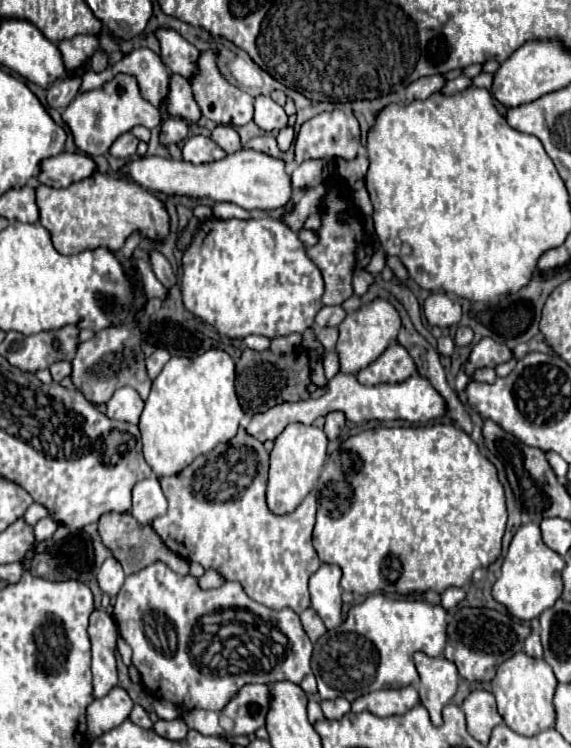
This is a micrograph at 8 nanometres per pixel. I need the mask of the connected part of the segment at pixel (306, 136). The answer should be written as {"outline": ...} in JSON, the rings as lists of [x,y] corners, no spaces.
{"outline":[[[343,110],[321,112],[301,124],[295,138],[295,162],[301,164],[303,160],[337,160],[337,158],[353,160],[357,156],[359,140],[361,140],[359,122],[351,112]]]}

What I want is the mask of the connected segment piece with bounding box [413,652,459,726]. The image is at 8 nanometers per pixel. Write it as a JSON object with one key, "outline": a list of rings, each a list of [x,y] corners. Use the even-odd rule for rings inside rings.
{"outline":[[[421,652],[415,654],[413,662],[421,676],[421,682],[419,682],[421,704],[427,708],[431,722],[435,726],[441,726],[443,724],[441,710],[445,704],[451,702],[451,698],[455,696],[457,684],[459,684],[457,668],[453,662],[449,662],[443,656],[429,658]]]}

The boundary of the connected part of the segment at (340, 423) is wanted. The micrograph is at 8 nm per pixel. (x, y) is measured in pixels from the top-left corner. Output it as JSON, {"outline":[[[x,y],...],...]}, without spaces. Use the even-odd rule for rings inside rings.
{"outline":[[[333,412],[325,418],[325,434],[329,440],[335,440],[341,432],[341,428],[345,426],[345,416],[341,412]]]}

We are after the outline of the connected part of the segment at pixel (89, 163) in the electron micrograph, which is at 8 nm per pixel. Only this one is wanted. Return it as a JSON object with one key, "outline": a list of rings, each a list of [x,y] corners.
{"outline":[[[61,152],[53,158],[45,158],[39,164],[39,174],[35,176],[39,184],[65,188],[73,182],[79,182],[95,172],[95,162],[85,154]]]}

